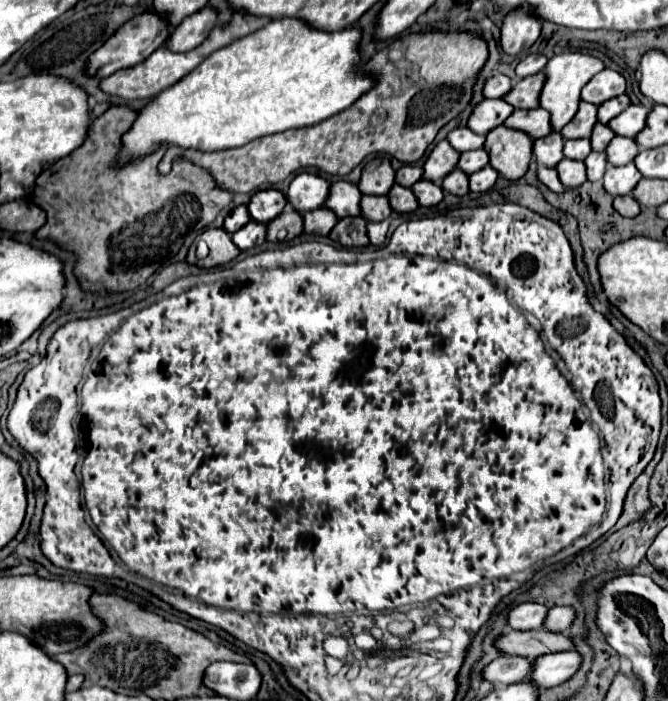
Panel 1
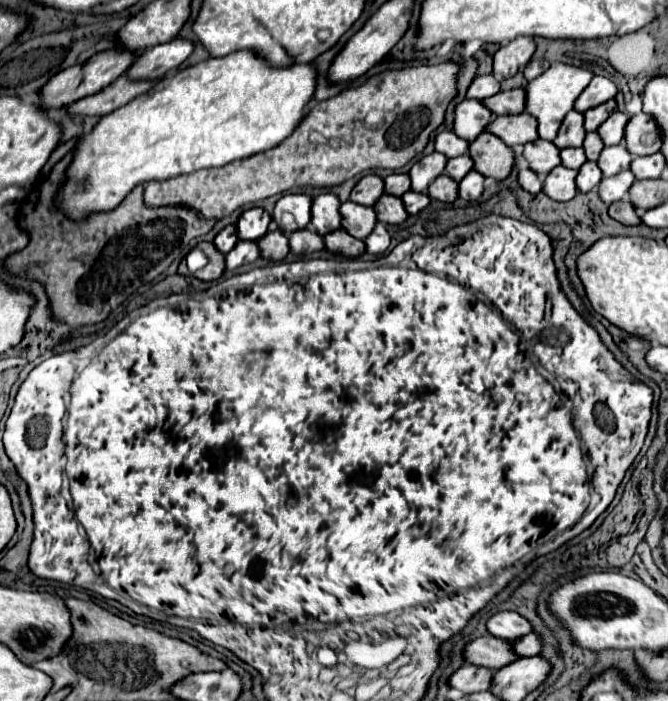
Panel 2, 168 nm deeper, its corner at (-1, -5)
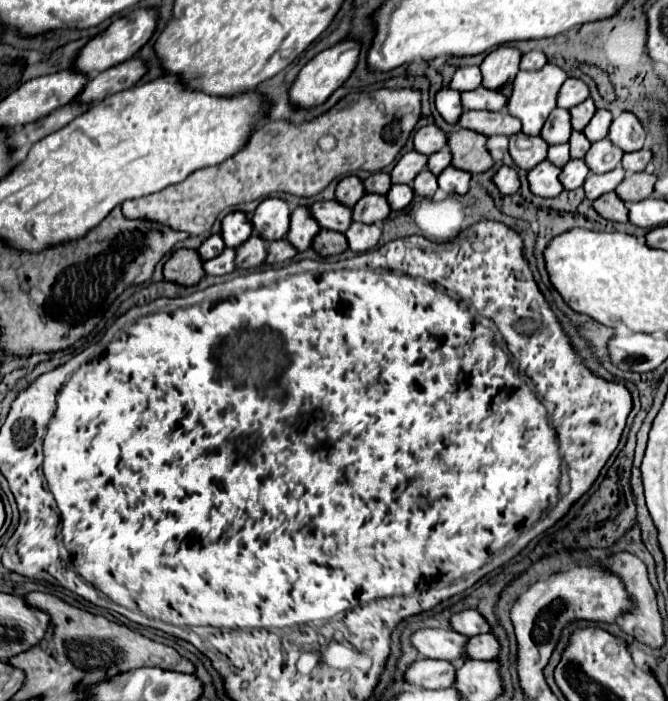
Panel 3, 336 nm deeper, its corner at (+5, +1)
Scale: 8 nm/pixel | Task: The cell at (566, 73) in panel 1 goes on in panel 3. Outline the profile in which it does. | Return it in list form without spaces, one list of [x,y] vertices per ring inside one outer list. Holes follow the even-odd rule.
[[[546,64],[540,70],[532,70],[532,72],[524,72],[520,70],[512,82],[512,96],[508,98],[508,114],[518,118],[522,122],[522,132],[528,136],[538,136],[540,128],[544,124],[544,120],[548,118],[548,114],[556,108],[556,92],[560,90],[560,86],[566,80],[566,72],[554,64]]]

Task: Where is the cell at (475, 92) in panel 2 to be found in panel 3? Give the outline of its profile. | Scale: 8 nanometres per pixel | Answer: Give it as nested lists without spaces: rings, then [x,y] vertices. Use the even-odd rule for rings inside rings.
[[[464,66],[464,68],[458,68],[454,72],[452,82],[450,82],[450,88],[452,90],[458,90],[458,92],[466,92],[466,90],[478,88],[480,82],[482,82],[480,68],[478,66]]]

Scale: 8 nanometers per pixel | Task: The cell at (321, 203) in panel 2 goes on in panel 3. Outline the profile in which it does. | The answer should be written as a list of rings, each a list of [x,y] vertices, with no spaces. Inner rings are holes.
[[[300,206],[292,212],[292,222],[290,222],[290,232],[288,232],[288,242],[298,250],[304,252],[306,248],[310,248],[314,236],[318,234],[320,226],[316,224],[316,220],[310,216],[306,206]]]

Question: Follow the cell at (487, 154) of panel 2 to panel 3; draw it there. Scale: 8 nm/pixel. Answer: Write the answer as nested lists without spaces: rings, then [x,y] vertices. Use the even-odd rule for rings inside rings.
[[[456,130],[448,136],[448,148],[452,152],[452,166],[470,174],[486,172],[492,168],[492,156],[486,150],[486,138],[472,130]]]

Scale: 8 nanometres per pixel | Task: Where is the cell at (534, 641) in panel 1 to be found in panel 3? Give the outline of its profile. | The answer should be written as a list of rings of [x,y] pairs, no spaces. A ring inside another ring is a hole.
[[[422,628],[410,634],[410,644],[416,648],[416,652],[422,658],[434,658],[434,660],[448,660],[456,666],[462,664],[464,658],[464,646],[466,636],[452,632],[452,630],[432,630]]]

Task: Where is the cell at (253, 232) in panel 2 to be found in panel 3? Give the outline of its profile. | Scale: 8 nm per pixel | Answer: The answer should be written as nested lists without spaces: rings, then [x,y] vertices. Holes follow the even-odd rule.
[[[230,212],[222,218],[222,240],[226,248],[238,248],[252,234],[252,224],[242,212]]]

